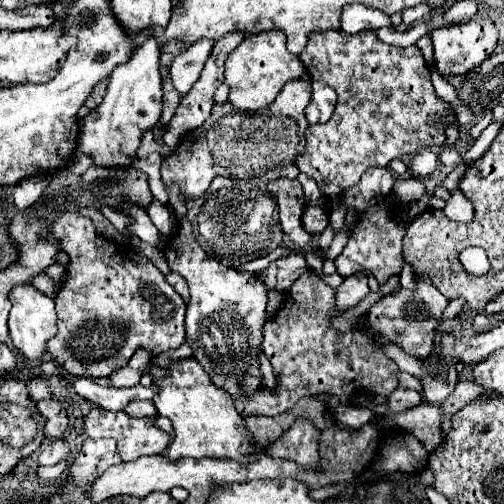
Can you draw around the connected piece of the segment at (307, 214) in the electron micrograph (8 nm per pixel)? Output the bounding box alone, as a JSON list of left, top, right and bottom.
[303,206,327,234]

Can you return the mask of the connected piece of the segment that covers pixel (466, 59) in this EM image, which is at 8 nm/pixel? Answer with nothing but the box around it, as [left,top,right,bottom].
[431,18,499,74]

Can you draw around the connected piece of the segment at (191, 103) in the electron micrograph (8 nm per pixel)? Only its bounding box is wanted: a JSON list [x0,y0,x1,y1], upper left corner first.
[163,32,245,148]

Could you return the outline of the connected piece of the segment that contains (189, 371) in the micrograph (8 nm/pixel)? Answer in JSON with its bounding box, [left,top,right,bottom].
[153,358,255,462]

